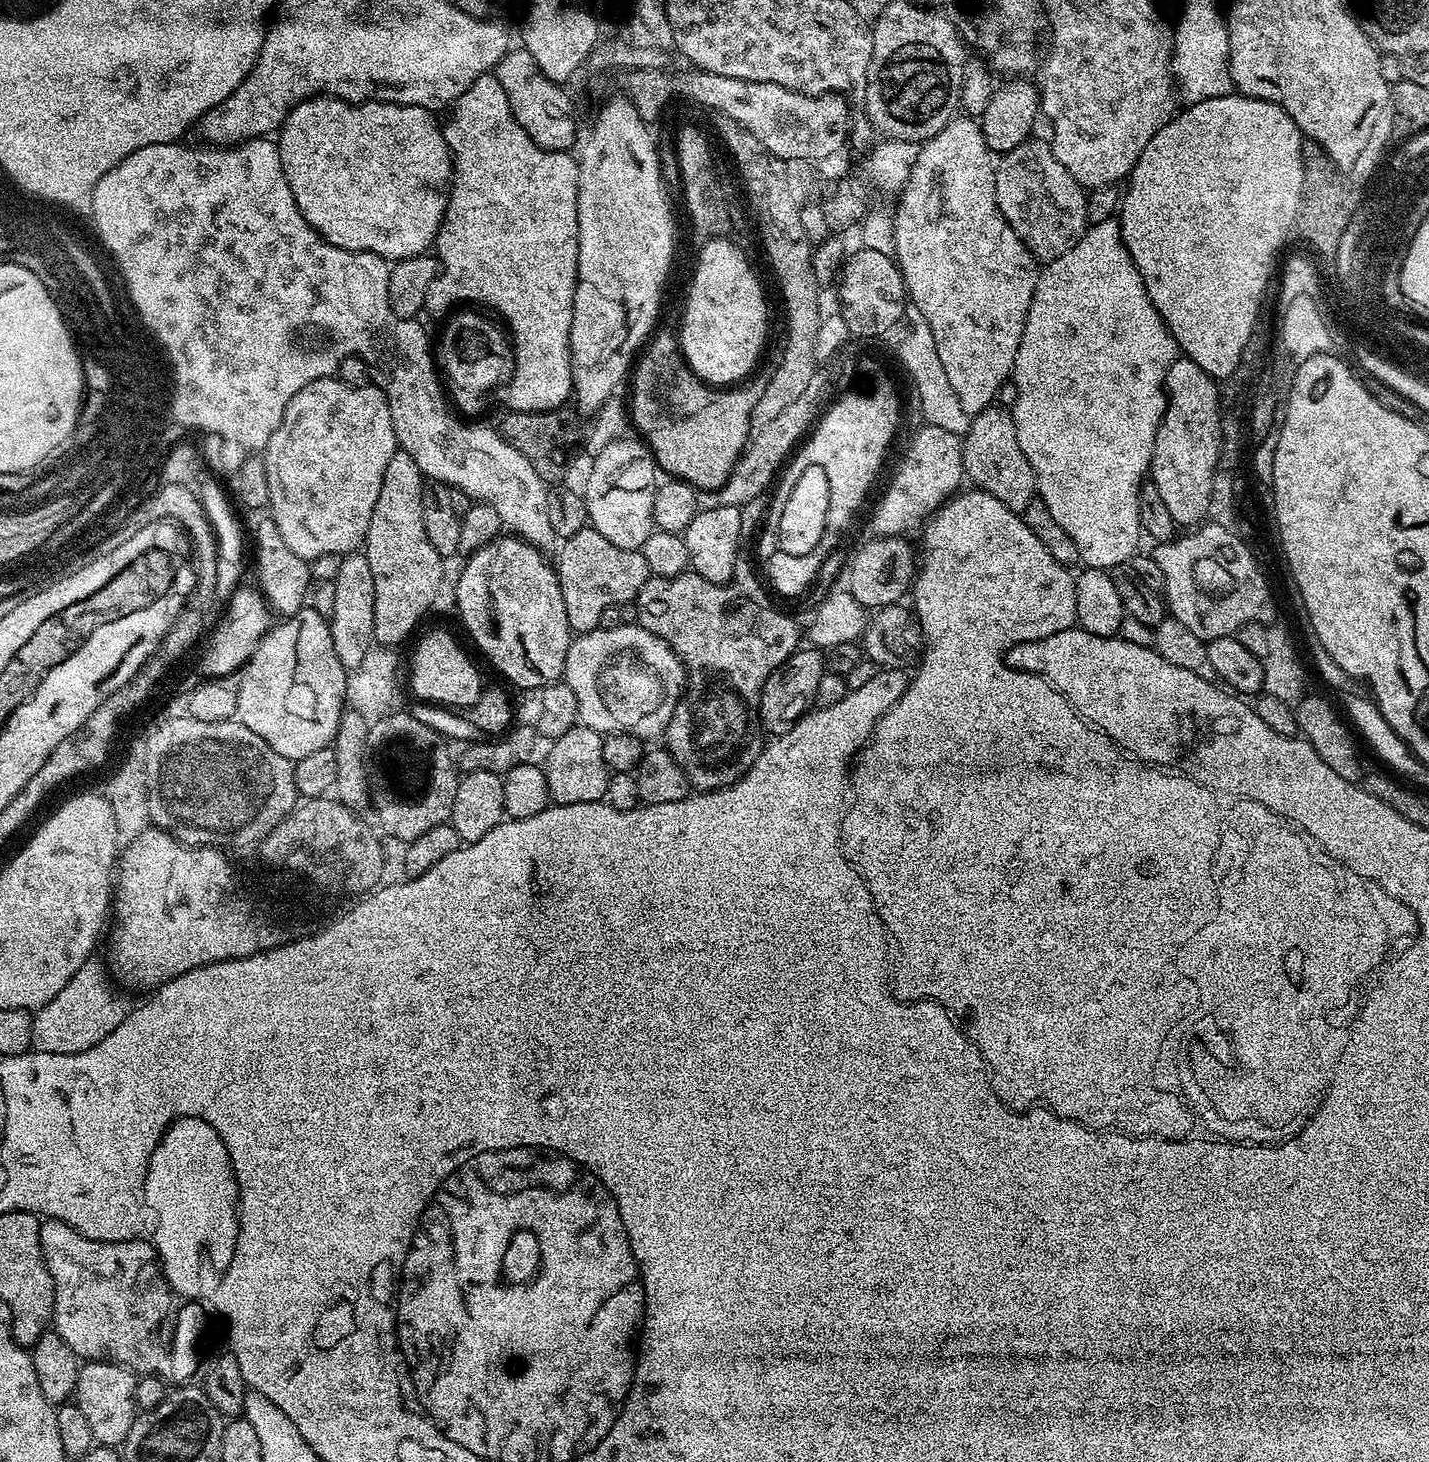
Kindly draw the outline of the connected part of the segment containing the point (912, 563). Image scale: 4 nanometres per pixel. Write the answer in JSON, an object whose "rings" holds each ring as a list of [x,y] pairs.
{"rings":[[[895,536],[872,538],[856,552],[848,568],[846,590],[867,610],[899,604],[909,595],[918,571],[918,552],[907,544],[906,539]]]}

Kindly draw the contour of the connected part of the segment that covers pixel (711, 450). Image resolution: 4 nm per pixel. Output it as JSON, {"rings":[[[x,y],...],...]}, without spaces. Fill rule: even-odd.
{"rings":[[[661,328],[644,344],[630,372],[631,423],[634,428],[636,424],[637,430],[641,432],[639,435],[643,443],[648,445],[648,450],[652,453],[652,458],[656,461],[661,473],[668,472],[664,474],[677,480],[685,480],[697,490],[715,492],[730,478],[736,460],[744,452],[750,439],[752,432],[750,414],[754,414],[754,405],[758,403],[758,398],[762,398],[762,390],[766,390],[766,382],[770,382],[772,368],[766,366],[762,369],[761,367],[751,378],[735,386],[713,386],[701,380],[688,365],[677,333],[673,329],[671,332],[668,328],[662,329],[661,332],[660,330]]]}

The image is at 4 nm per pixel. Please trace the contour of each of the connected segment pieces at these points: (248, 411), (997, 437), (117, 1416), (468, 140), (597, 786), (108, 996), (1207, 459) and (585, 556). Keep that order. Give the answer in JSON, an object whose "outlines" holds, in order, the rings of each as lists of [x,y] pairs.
{"outlines":[[[[257,138],[231,146],[199,146],[200,148],[187,148],[184,142],[142,146],[142,150],[134,150],[127,163],[104,172],[100,183],[94,189],[95,200],[98,200],[98,220],[100,224],[104,224],[104,233],[100,236],[101,245],[114,261],[119,275],[130,286],[130,302],[136,308],[139,323],[146,329],[154,328],[160,334],[160,339],[164,340],[164,344],[168,344],[172,360],[176,360],[176,376],[180,376],[180,392],[176,392],[176,416],[180,416],[180,426],[185,429],[197,428],[200,432],[213,432],[214,435],[220,436],[225,450],[228,451],[229,462],[235,466],[239,465],[242,457],[263,453],[270,442],[270,434],[274,434],[274,430],[278,430],[282,422],[286,406],[290,406],[290,398],[294,398],[294,394],[298,394],[302,386],[327,376],[336,376],[342,358],[360,356],[370,370],[371,383],[381,388],[388,397],[397,445],[408,452],[414,462],[418,462],[425,477],[448,488],[462,490],[473,502],[489,504],[509,533],[519,536],[536,548],[548,550],[552,543],[557,543],[558,532],[552,528],[550,516],[545,511],[545,487],[542,478],[534,472],[530,462],[514,446],[510,446],[510,442],[504,440],[495,427],[487,428],[484,424],[476,424],[480,422],[465,422],[453,411],[438,375],[438,364],[434,359],[433,349],[432,352],[428,349],[430,336],[423,332],[416,319],[400,320],[398,314],[390,310],[389,261],[369,252],[351,252],[338,246],[330,246],[330,242],[323,240],[313,230],[310,222],[302,218],[294,202],[294,194],[290,194],[290,182],[286,182],[286,174],[282,170],[280,149],[270,141],[268,138]]],[[[1001,406],[987,408],[971,417],[970,427],[962,437],[964,449],[964,470],[967,479],[973,480],[981,492],[989,492],[1010,511],[1022,514],[1032,500],[1037,499],[1036,475],[1018,446],[1018,430],[1014,430],[1011,411]]],[[[101,1360],[85,1363],[78,1374],[74,1402],[82,1410],[90,1425],[93,1441],[100,1446],[123,1445],[130,1426],[138,1415],[134,1390],[137,1377],[120,1364],[107,1364]]],[[[495,74],[478,77],[451,105],[448,114],[442,131],[452,152],[454,175],[434,245],[440,271],[430,282],[424,308],[435,318],[443,317],[451,304],[463,300],[493,308],[508,323],[516,358],[512,379],[506,385],[507,407],[514,412],[555,413],[573,395],[570,328],[579,274],[577,157],[538,146],[518,126],[510,102],[506,102],[506,90]]],[[[575,726],[553,739],[548,761],[542,767],[548,783],[548,795],[552,804],[577,804],[578,802],[603,801],[610,769],[602,754],[604,736],[592,728]]],[[[103,959],[87,960],[78,974],[74,974],[74,978],[70,978],[70,982],[66,982],[54,998],[50,998],[50,1002],[35,1009],[32,1048],[46,1054],[78,1054],[82,1050],[90,1050],[90,1046],[98,1046],[110,1030],[118,1030],[120,1023],[128,1016],[130,1003],[123,996],[123,991],[112,992],[111,983],[110,969]]],[[[1178,358],[1172,363],[1166,374],[1164,390],[1168,394],[1168,405],[1154,442],[1150,483],[1158,488],[1159,494],[1162,494],[1162,499],[1166,502],[1176,526],[1182,524],[1196,526],[1207,517],[1212,483],[1218,473],[1216,463],[1221,463],[1222,460],[1222,392],[1213,376],[1206,374],[1206,370],[1198,366],[1198,362],[1187,358]]],[[[591,526],[580,528],[563,543],[559,545],[560,561],[555,561],[554,567],[562,586],[562,602],[566,602],[566,618],[573,633],[591,632],[598,628],[602,610],[635,601],[640,595],[650,575],[646,558],[643,551],[614,546],[614,542],[602,538]]]]}

